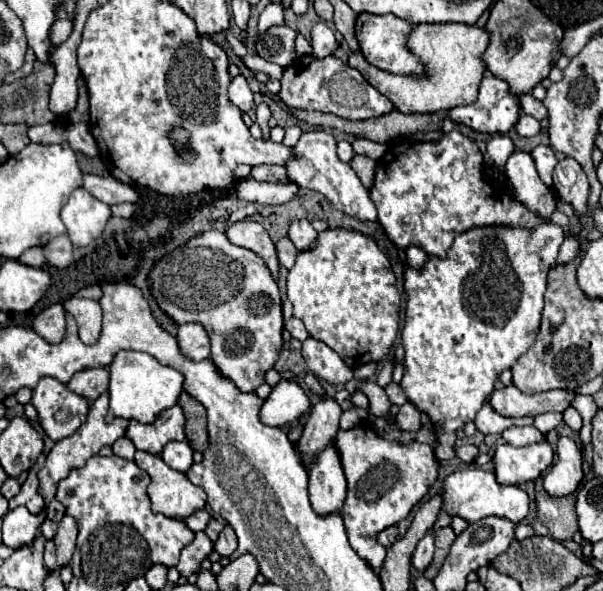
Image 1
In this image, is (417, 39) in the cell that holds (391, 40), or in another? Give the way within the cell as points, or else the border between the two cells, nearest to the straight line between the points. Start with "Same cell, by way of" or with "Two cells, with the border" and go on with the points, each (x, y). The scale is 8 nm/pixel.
Two cells, with the border (424, 66), (421, 64), (420, 57), (414, 55), (412, 51), (410, 51), (408, 47), (406, 47), (408, 33), (412, 31), (413, 26)

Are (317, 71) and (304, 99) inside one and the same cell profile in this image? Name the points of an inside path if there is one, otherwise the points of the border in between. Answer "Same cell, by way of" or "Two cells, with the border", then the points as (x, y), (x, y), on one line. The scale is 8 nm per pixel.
Same cell, by way of (312, 85)

